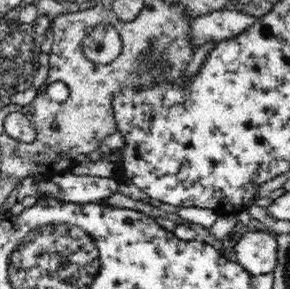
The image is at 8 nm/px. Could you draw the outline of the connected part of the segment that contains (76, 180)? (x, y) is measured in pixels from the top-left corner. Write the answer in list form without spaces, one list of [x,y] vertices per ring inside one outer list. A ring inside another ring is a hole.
[[[70,168],[63,174],[54,174],[51,180],[62,189],[61,201],[78,204],[95,203],[117,193],[117,182],[105,177],[81,175]]]

